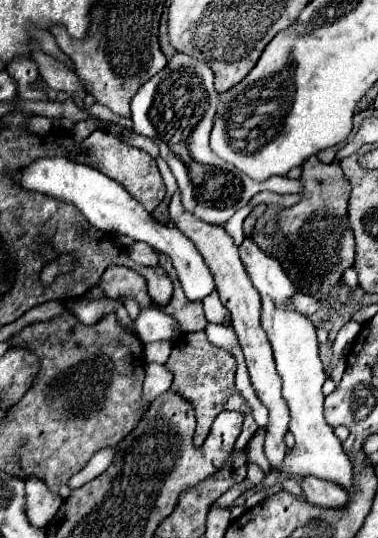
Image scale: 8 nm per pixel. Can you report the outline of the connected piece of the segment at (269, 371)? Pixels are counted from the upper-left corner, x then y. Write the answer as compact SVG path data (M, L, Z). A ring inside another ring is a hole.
M178 191L172 195L168 211L170 211L170 219L172 219L174 227L178 227L196 245L196 249L200 251L200 255L204 257L204 261L212 269L214 279L216 279L216 291L220 291L220 299L224 299L224 305L232 313L232 327L236 329L238 341L242 345L242 351L244 351L244 357L246 357L246 363L248 363L248 371L250 371L250 377L252 377L252 387L254 387L258 399L268 409L268 427L266 427L264 451L266 451L266 457L268 457L270 465L274 469L278 469L284 455L286 455L284 435L288 431L290 413L288 413L288 405L286 405L286 401L280 393L282 381L280 381L280 375L278 375L276 365L274 365L272 347L270 347L270 341L268 341L268 337L262 329L262 323L260 323L260 311L262 311L260 295L252 287L252 283L250 283L250 279L244 271L244 265L240 263L238 247L234 245L234 239L226 233L226 229L222 225L210 225L210 223L198 219L196 215L192 215L190 211L186 211L180 203L180 193Z

